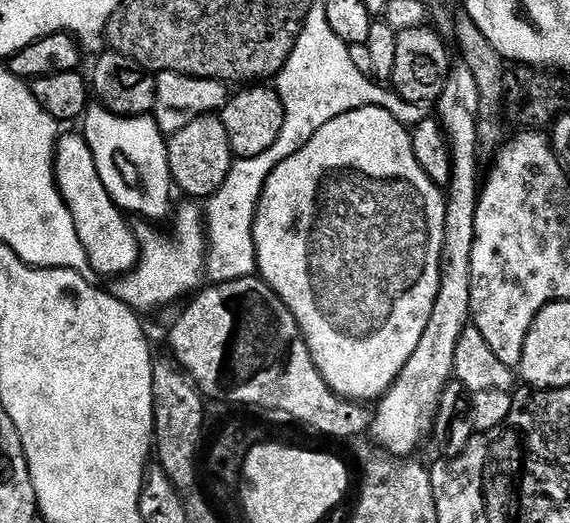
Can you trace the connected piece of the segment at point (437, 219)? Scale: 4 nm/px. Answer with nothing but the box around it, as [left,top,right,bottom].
[260,105,447,403]

